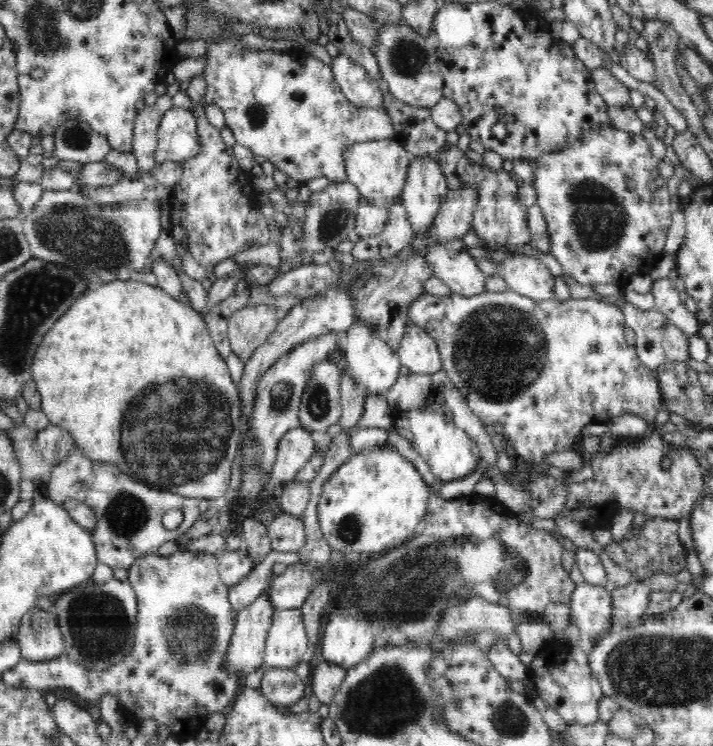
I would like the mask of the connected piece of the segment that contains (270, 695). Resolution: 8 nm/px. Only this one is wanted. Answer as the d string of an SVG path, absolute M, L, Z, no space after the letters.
M264 667L260 690L272 704L287 708L304 696L306 683L295 670Z

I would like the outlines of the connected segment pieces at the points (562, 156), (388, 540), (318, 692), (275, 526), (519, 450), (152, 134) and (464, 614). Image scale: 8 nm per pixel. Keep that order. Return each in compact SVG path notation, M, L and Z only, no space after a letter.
M611 124L604 126L594 126L592 130L582 132L582 136L578 136L578 140L574 140L568 148L560 148L558 152L546 152L540 156L538 162L534 162L534 182L532 182L536 192L536 204L542 209L544 219L546 219L548 236L550 237L550 250L561 264L563 271L575 278L584 286L594 286L597 284L616 284L616 286L625 289L630 282L632 275L646 275L656 262L664 255L664 244L666 244L666 236L670 230L672 213L670 212L670 204L672 204L672 195L668 191L667 180L660 175L658 170L658 160L650 151L648 142L642 135L634 135L616 129Z
M390 446L370 453L353 453L332 476L326 480L318 503L318 522L326 542L334 550L348 554L379 554L402 544L406 538L419 532L428 509L432 488L425 483L419 470Z
M321 660L316 668L312 669L311 676L314 696L321 704L329 705L345 678L345 668Z
M280 513L267 527L272 550L278 552L298 552L306 541L304 523L299 517Z
M508 288L500 292L484 291L482 294L469 297L451 292L446 296L432 296L425 292L424 294L418 294L418 298L410 302L407 316L410 323L413 322L415 326L424 329L437 343L442 367L452 384L464 396L470 410L480 418L484 425L491 424L496 426L496 424L500 424L500 426L503 426L503 440L509 443L513 452L530 463L546 464L551 455L570 451L575 438L581 436L582 428L586 424L608 425L614 416L622 414L636 414L646 420L647 423L652 424L664 403L657 378L657 369L652 370L644 366L640 362L635 348L628 346L625 340L624 329L626 324L624 314L615 304L600 301L598 298L574 299L570 297L563 301L555 298L537 301Z
M168 86L166 93L158 96L153 105L148 105L138 112L134 123L132 152L137 158L140 173L150 173L155 167L154 152L158 144L157 130L164 114L170 111L172 96L176 94L177 87Z
M474 597L454 605L454 608L442 610L441 619L436 625L436 639L451 639L459 634L474 635L483 631L506 638L515 628L512 609Z

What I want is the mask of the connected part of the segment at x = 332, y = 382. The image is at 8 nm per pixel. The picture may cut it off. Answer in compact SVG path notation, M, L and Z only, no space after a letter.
M330 359L318 362L312 368L311 380L300 402L300 424L308 432L327 432L332 424L338 423L342 414L342 371Z

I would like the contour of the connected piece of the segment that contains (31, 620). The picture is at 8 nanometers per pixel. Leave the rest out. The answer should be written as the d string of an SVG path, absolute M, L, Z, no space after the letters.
M37 607L22 616L16 641L22 659L49 661L64 654L64 641L57 625L57 616Z

